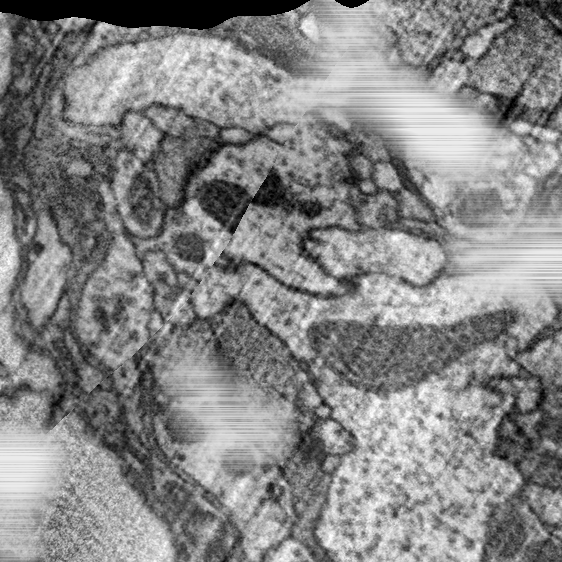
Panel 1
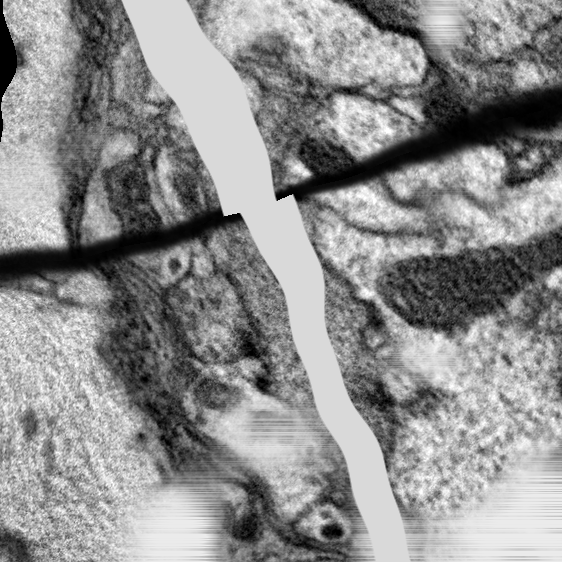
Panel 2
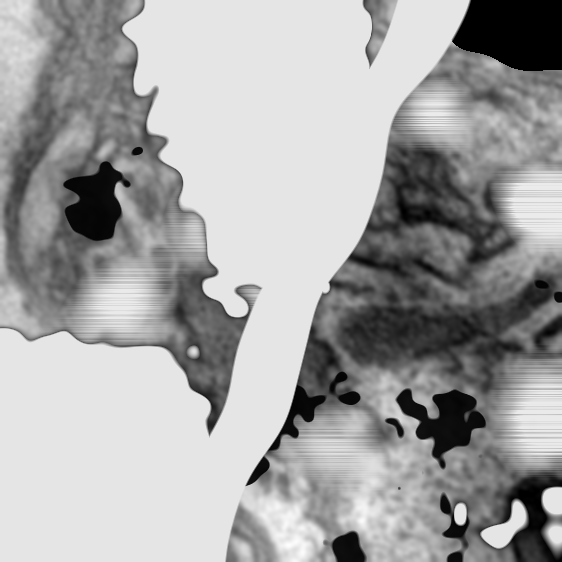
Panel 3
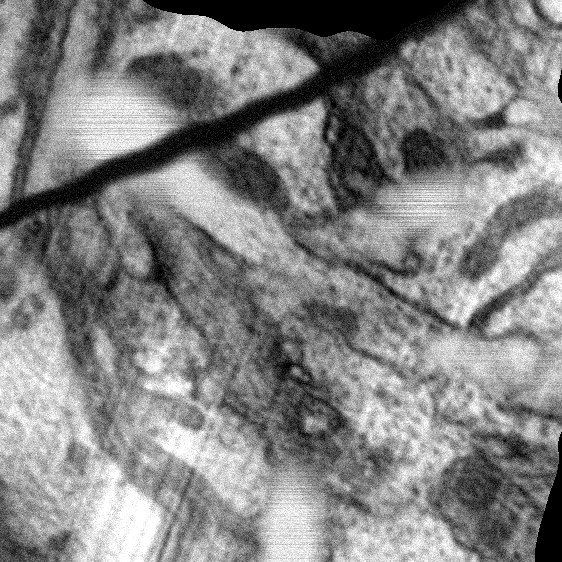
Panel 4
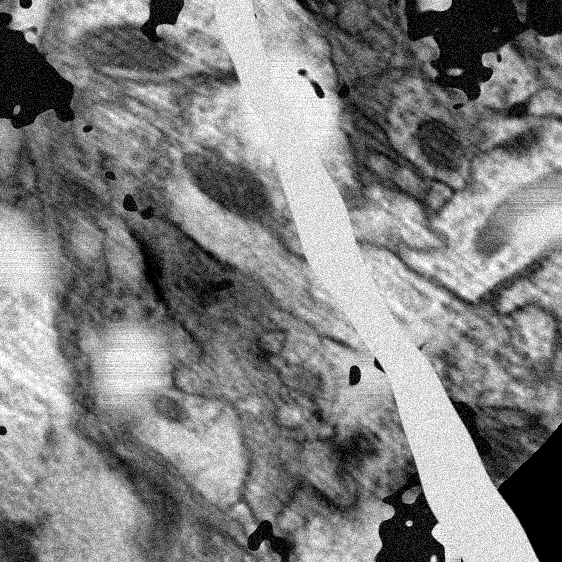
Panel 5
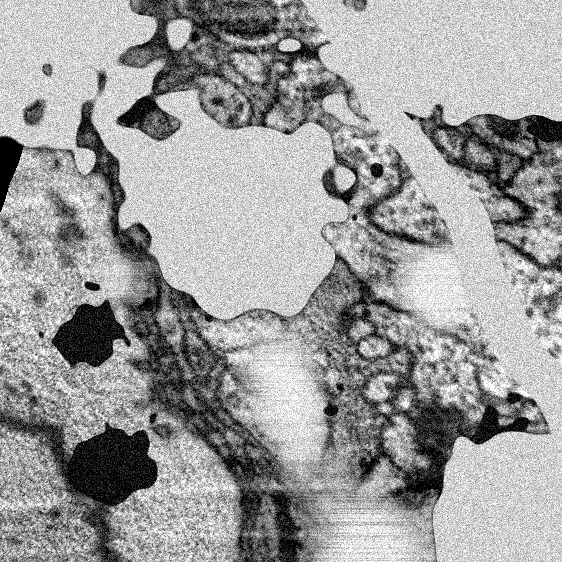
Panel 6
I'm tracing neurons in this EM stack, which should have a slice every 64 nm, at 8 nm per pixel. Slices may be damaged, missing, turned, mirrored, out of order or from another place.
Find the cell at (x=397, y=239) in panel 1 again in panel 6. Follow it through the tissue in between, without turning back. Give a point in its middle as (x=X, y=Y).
(x=421, y=211)

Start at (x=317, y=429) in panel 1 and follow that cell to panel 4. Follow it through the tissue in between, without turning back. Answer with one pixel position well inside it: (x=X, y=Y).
(x=316, y=419)

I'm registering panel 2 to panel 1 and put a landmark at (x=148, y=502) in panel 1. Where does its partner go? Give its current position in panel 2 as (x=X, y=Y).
(x=165, y=472)

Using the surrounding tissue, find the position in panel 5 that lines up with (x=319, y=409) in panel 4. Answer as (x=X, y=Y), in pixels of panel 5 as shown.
(x=295, y=399)

